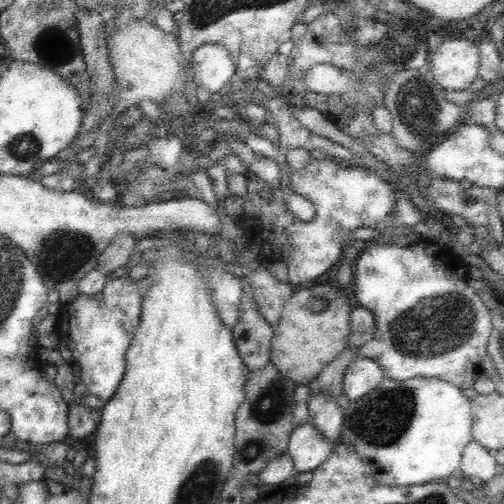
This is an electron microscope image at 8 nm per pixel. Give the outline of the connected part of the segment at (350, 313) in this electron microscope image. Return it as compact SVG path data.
M318 284L314 288L296 290L293 296L284 303L281 319L273 327L274 336L270 343L270 360L284 379L293 380L297 385L312 382L322 369L342 352L349 348L358 351L363 344L374 341L374 315L371 310L355 305L353 298L346 290L338 290L332 284Z

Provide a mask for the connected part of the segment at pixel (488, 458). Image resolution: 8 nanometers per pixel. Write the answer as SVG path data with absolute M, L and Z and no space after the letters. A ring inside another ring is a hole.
M474 440L466 443L461 454L459 469L460 476L478 477L484 482L489 481L500 470L494 459L494 453Z

